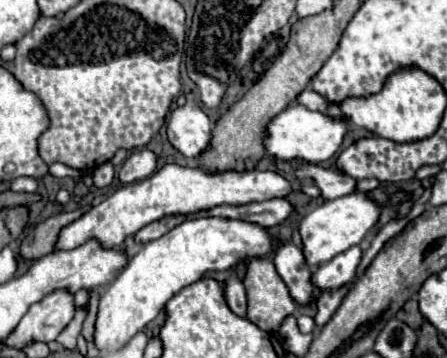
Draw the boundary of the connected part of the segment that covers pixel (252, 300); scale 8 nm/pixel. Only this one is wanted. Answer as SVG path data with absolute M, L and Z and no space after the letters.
M252 259L244 277L244 287L248 295L248 319L262 331L278 331L282 319L296 311L296 303L272 259Z

